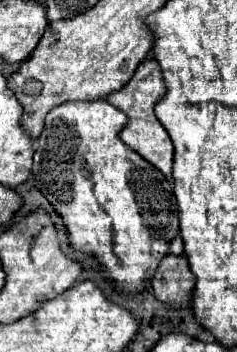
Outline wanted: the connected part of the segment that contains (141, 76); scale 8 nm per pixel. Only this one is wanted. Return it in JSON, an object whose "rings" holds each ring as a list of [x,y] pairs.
{"rings":[[[152,59],[152,61],[146,61],[146,63],[140,63],[136,73],[132,75],[132,79],[116,93],[112,93],[108,97],[108,101],[112,105],[116,105],[118,109],[122,109],[126,115],[128,115],[128,125],[126,129],[122,129],[120,133],[120,139],[130,147],[134,149],[140,157],[144,157],[148,163],[152,163],[164,177],[170,177],[172,175],[172,159],[174,159],[174,147],[172,147],[172,141],[166,133],[166,129],[162,127],[162,123],[156,119],[154,115],[154,105],[158,99],[162,99],[164,95],[164,83],[162,83],[162,75],[160,75],[160,67],[158,63]]]}

